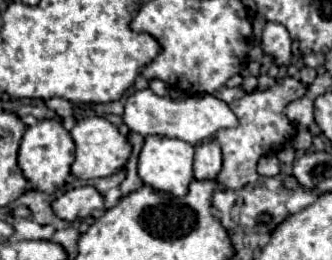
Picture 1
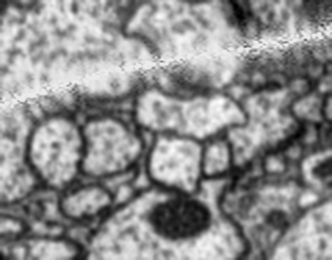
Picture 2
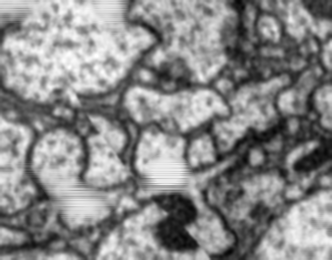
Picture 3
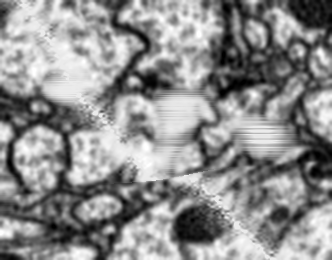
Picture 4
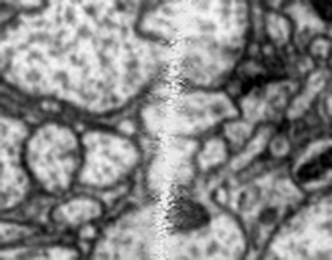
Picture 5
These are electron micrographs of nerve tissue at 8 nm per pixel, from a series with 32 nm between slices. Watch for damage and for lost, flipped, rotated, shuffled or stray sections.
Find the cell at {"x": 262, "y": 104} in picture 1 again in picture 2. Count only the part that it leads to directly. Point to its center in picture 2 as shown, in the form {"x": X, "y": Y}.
{"x": 270, "y": 123}

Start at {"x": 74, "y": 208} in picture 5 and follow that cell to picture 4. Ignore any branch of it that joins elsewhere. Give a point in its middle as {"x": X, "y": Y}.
{"x": 104, "y": 206}

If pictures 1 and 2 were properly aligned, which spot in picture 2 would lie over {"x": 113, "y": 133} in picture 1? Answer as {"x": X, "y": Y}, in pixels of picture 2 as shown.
{"x": 121, "y": 130}

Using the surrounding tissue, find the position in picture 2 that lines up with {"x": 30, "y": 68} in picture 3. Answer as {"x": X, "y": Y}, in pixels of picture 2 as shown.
{"x": 14, "y": 62}

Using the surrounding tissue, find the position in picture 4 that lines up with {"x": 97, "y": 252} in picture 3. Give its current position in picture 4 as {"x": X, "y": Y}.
{"x": 110, "y": 246}

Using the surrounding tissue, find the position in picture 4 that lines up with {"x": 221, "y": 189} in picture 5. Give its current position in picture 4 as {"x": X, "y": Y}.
{"x": 231, "y": 190}

